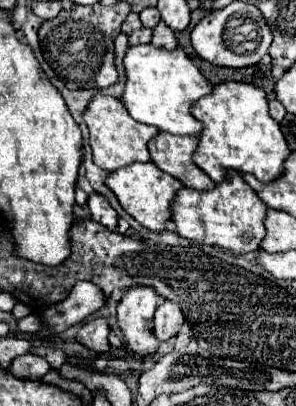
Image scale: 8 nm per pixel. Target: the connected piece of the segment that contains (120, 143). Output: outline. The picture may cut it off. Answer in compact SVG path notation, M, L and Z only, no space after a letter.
M97 94L95 98L91 98L87 110L85 110L85 122L89 126L89 144L93 150L93 162L107 170L107 172L115 172L127 164L133 162L149 162L149 150L147 150L147 142L151 138L157 136L157 128L155 126L147 126L141 122L135 122L129 114L127 108L121 104L121 100L113 98L113 96L103 96Z

